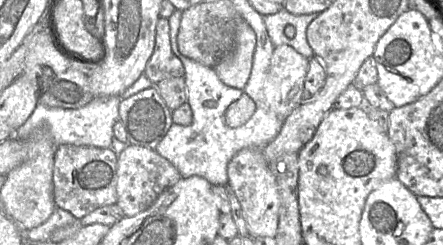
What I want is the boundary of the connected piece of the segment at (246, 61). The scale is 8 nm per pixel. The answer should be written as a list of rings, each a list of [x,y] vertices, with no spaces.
[[[239,19],[234,46],[214,67],[219,79],[226,85],[241,89],[250,76],[256,36],[252,27]]]

